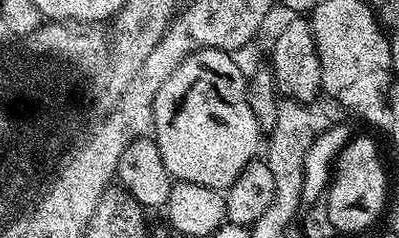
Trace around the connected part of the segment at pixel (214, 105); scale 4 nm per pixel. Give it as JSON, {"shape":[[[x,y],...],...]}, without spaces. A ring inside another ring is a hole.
{"shape":[[[201,48],[172,70],[156,94],[152,138],[158,143],[160,158],[164,158],[164,170],[168,170],[175,181],[196,182],[196,186],[225,190],[236,182],[240,170],[259,155],[260,131],[246,97],[248,76],[246,72],[242,73],[241,66],[234,59],[229,52]]]}

